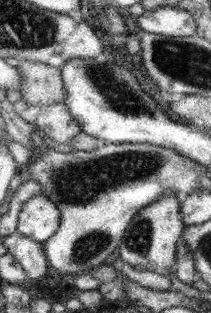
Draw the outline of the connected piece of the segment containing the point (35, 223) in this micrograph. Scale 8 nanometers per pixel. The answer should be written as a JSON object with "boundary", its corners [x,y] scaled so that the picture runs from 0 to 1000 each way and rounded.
{"boundary":[[[171,623],[114,649],[76,728],[104,751],[213,776],[270,748],[289,722],[289,665],[265,636]]]}

